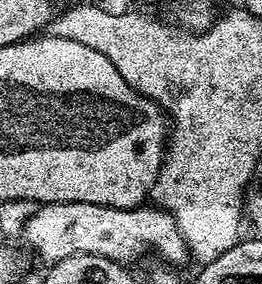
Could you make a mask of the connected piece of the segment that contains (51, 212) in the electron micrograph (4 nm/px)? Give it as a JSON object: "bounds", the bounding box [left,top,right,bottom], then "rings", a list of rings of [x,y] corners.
{"bounds":[21,203,189,265],"rings":[[[49,203],[40,206],[36,213],[27,223],[24,223],[21,228],[22,238],[27,238],[27,243],[44,259],[44,264],[50,265],[61,261],[65,257],[73,257],[74,255],[100,255],[106,259],[114,259],[116,263],[126,264],[127,259],[139,259],[142,255],[147,255],[150,251],[156,251],[160,255],[162,262],[167,265],[175,265],[171,263],[183,263],[186,259],[189,259],[189,252],[187,250],[187,242],[185,237],[181,233],[181,229],[177,225],[177,221],[168,211],[164,211],[162,207],[158,205],[152,205],[152,207],[147,207],[148,205],[140,205],[138,207],[106,207],[105,205],[97,205],[96,203]]]}

